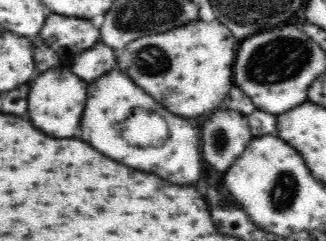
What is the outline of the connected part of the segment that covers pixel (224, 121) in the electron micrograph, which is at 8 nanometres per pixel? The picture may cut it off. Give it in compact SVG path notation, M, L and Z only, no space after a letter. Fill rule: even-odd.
M217 110L200 128L203 160L215 170L225 172L253 139L248 118L241 112Z

